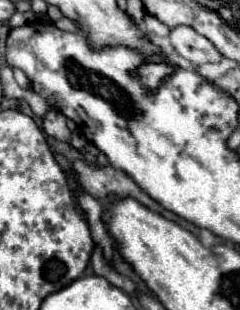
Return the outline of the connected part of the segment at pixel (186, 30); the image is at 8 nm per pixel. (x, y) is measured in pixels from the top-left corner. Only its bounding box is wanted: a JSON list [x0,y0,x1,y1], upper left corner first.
[169,25,223,65]

